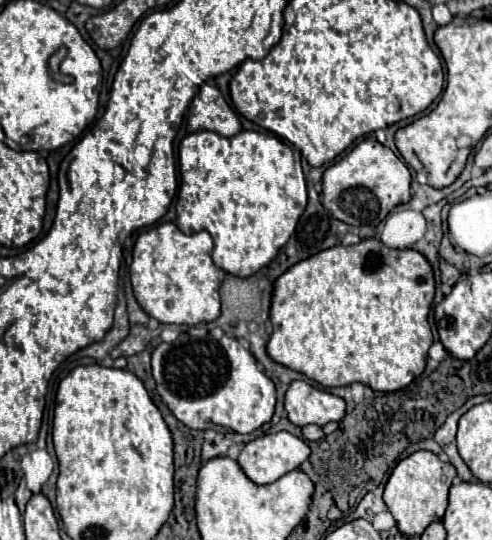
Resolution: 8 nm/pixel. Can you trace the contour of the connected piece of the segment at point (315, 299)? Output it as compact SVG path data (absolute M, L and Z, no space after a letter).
M376 237L348 247L324 249L298 261L274 281L270 305L272 335L266 353L272 361L306 375L322 387L344 387L358 381L374 391L398 391L426 367L426 353L432 345L428 311L434 293L432 267L414 249L388 249Z

